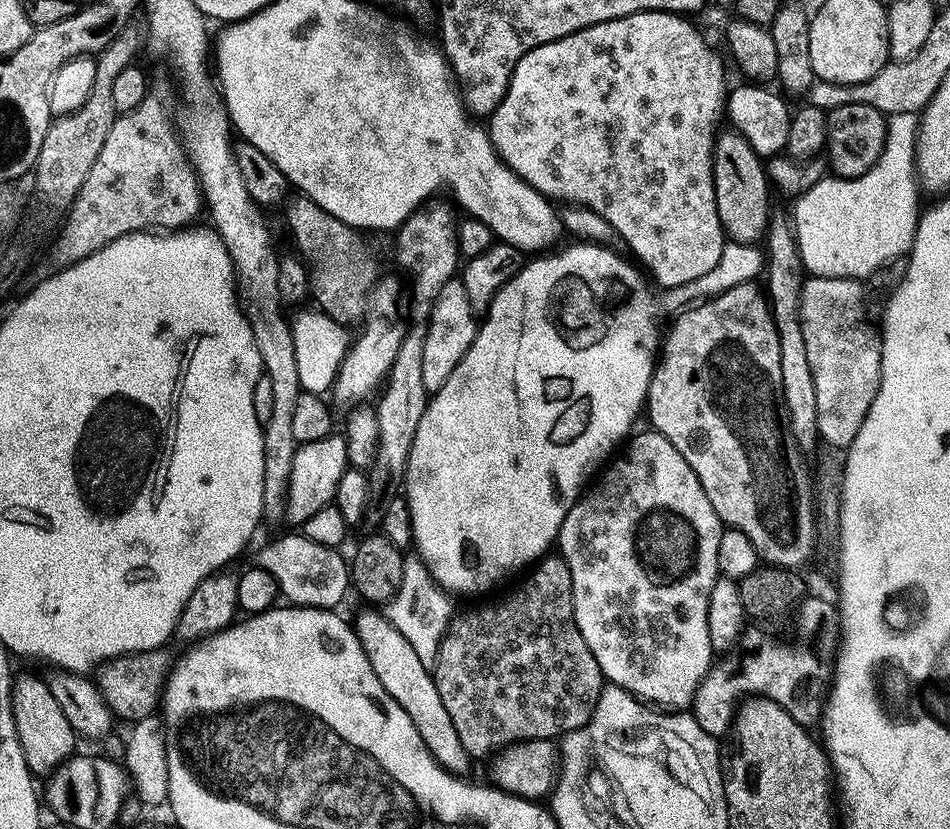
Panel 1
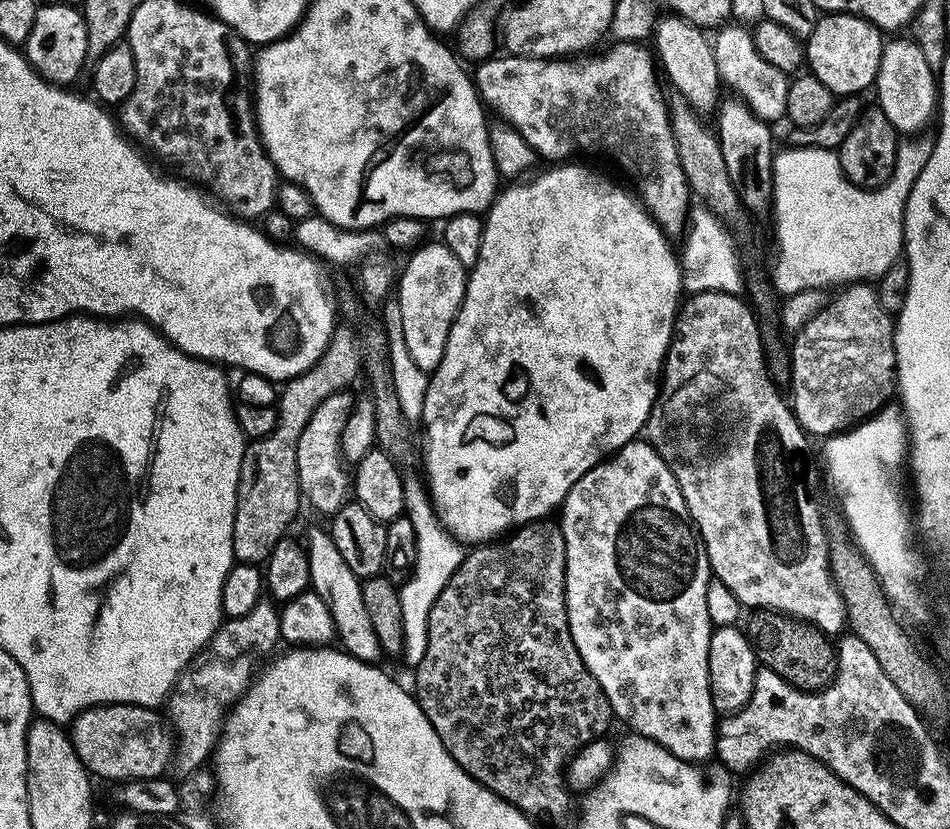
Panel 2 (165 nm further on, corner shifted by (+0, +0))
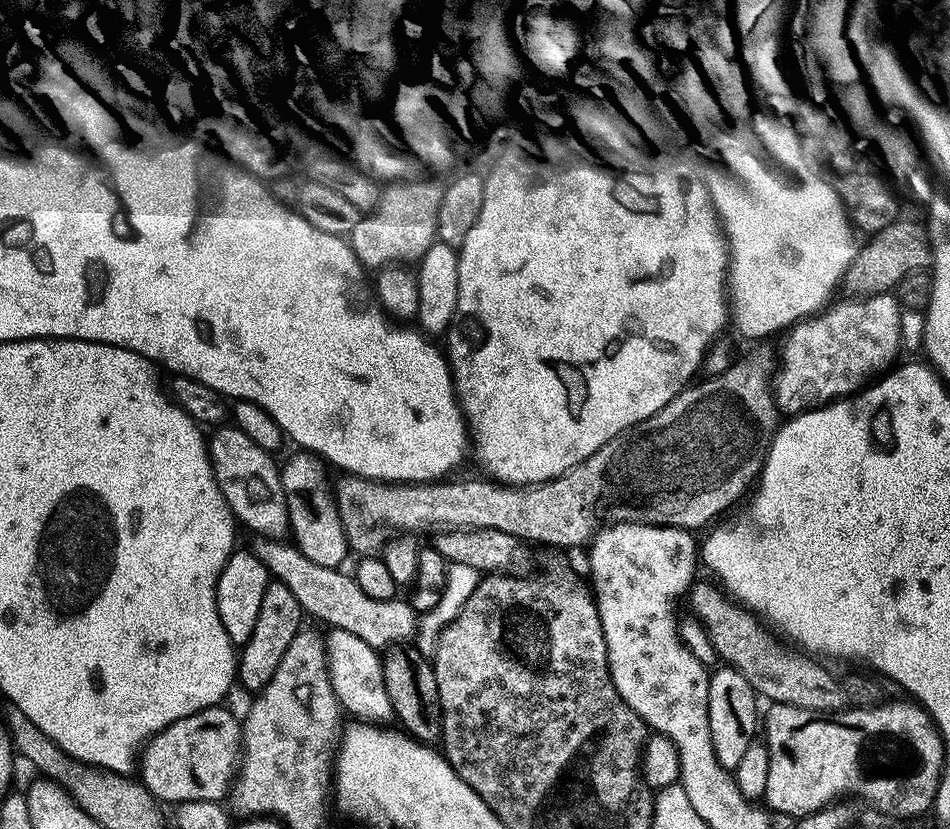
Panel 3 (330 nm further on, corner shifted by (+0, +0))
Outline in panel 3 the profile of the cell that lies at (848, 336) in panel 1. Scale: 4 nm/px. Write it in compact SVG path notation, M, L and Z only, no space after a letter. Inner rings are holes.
M895 295L868 296L864 300L849 299L844 303L848 304L838 304L830 312L826 310L805 318L787 329L780 352L778 348L778 367L774 372L776 406L785 417L799 416L812 408L823 408L833 400L855 396L897 363L896 355L902 352L902 309Z

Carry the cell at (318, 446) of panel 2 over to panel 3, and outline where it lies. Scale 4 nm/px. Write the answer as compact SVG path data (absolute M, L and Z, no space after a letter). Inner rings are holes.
M300 450L295 454L297 456L290 457L280 468L280 481L285 493L291 497L288 502L288 527L291 535L296 535L294 544L318 566L339 569L340 563L350 556L350 549L340 521L340 506L330 484L328 488L329 469L325 461L310 452Z

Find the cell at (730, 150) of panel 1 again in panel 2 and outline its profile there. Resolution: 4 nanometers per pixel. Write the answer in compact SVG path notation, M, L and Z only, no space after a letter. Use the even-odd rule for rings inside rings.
M666 14L666 17L659 20L656 26L656 48L654 47L661 69L666 70L675 91L683 97L685 101L696 112L701 114L713 113L722 93L722 81L718 74L717 59L714 58L714 52L711 41L697 26L675 14Z

